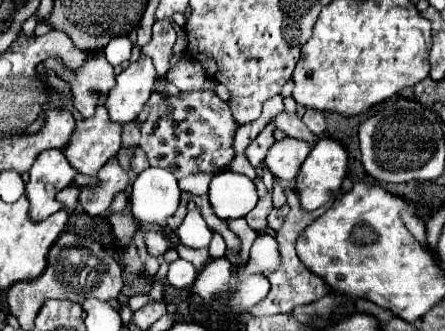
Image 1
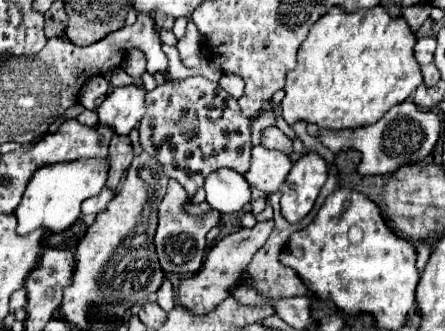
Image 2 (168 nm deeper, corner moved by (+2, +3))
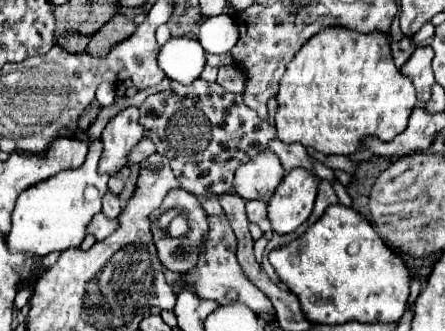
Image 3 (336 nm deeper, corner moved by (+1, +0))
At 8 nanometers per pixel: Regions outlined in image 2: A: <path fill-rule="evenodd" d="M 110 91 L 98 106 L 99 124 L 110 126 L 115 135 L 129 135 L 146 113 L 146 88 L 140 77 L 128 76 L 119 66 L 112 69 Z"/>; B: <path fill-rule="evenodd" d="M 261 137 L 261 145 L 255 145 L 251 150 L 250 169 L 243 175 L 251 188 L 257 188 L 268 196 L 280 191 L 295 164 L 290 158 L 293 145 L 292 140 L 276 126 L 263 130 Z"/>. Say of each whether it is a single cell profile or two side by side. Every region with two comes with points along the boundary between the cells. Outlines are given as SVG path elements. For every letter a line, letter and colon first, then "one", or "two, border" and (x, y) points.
A: two, border (142, 85), (128, 83), (110, 88)
B: two, border (261, 145), (280, 149), (289, 155)

